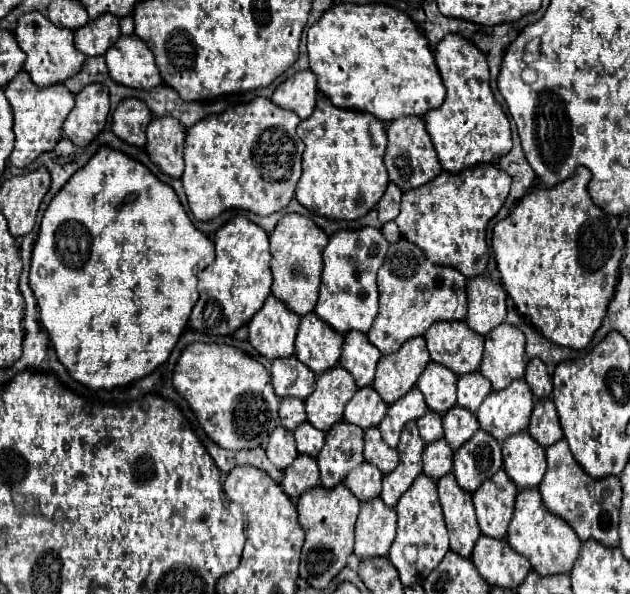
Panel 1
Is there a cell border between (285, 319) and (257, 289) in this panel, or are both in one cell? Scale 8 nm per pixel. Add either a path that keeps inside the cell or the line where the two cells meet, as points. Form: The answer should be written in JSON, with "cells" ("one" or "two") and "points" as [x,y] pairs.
{"cells":"two","points":[[249,323],[256,315],[256,312],[260,311],[266,298],[271,293]]}

